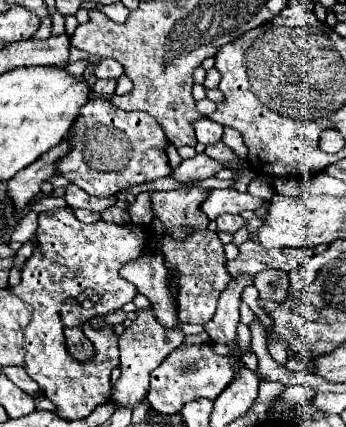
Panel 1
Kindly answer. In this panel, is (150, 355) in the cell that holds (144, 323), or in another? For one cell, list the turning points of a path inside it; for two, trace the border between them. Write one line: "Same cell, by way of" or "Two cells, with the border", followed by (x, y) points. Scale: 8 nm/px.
Same cell, by way of (147, 339)

